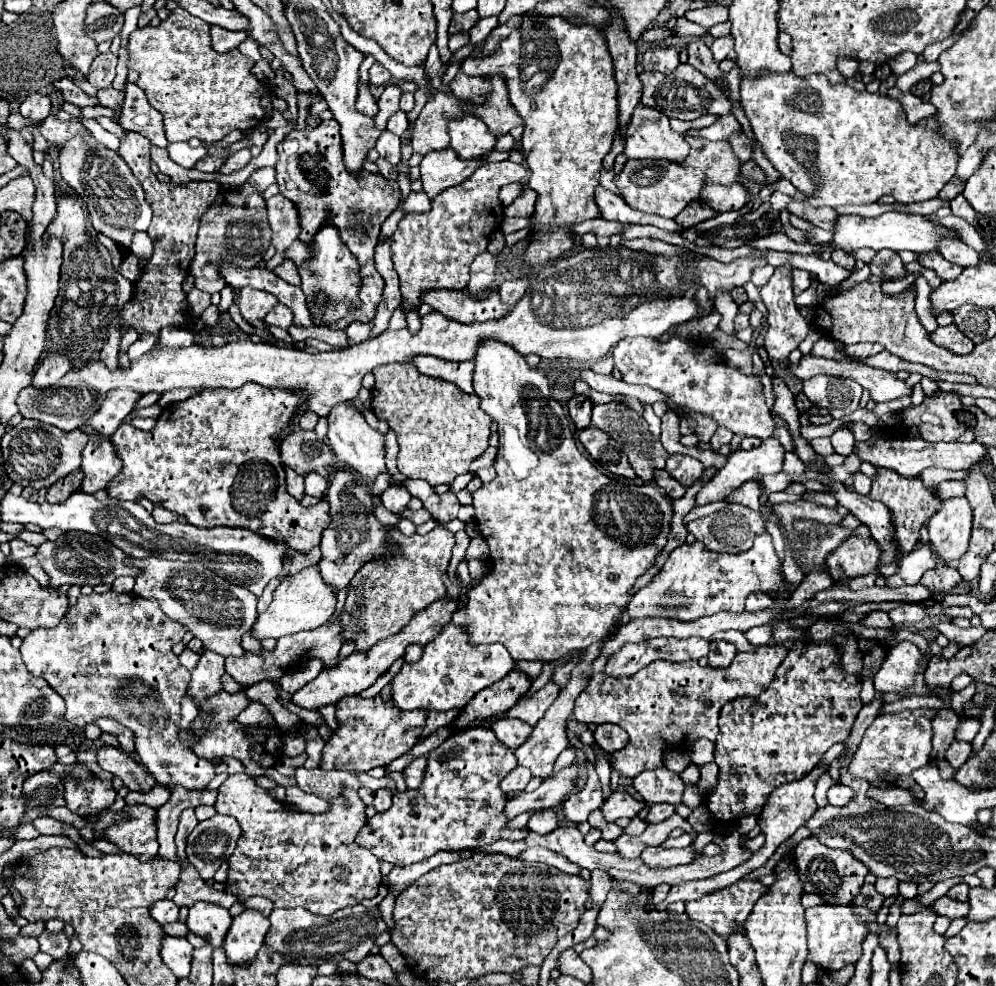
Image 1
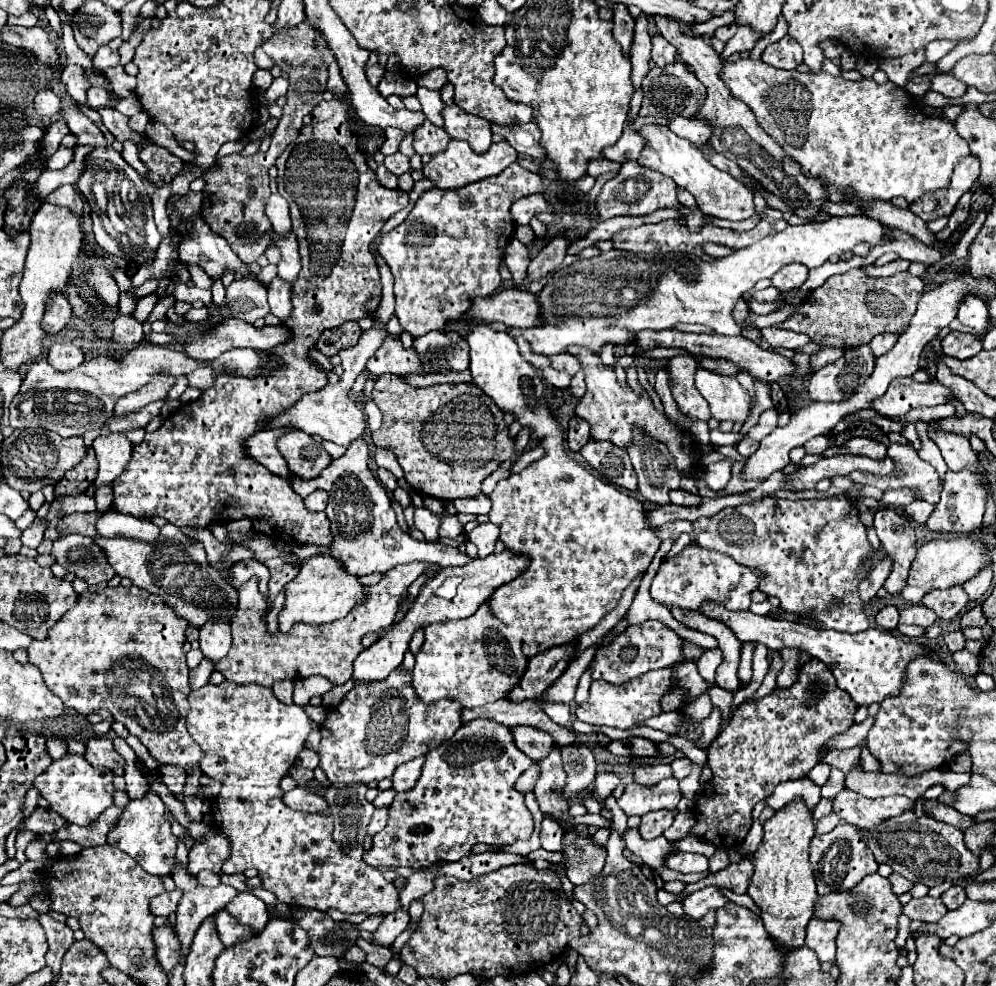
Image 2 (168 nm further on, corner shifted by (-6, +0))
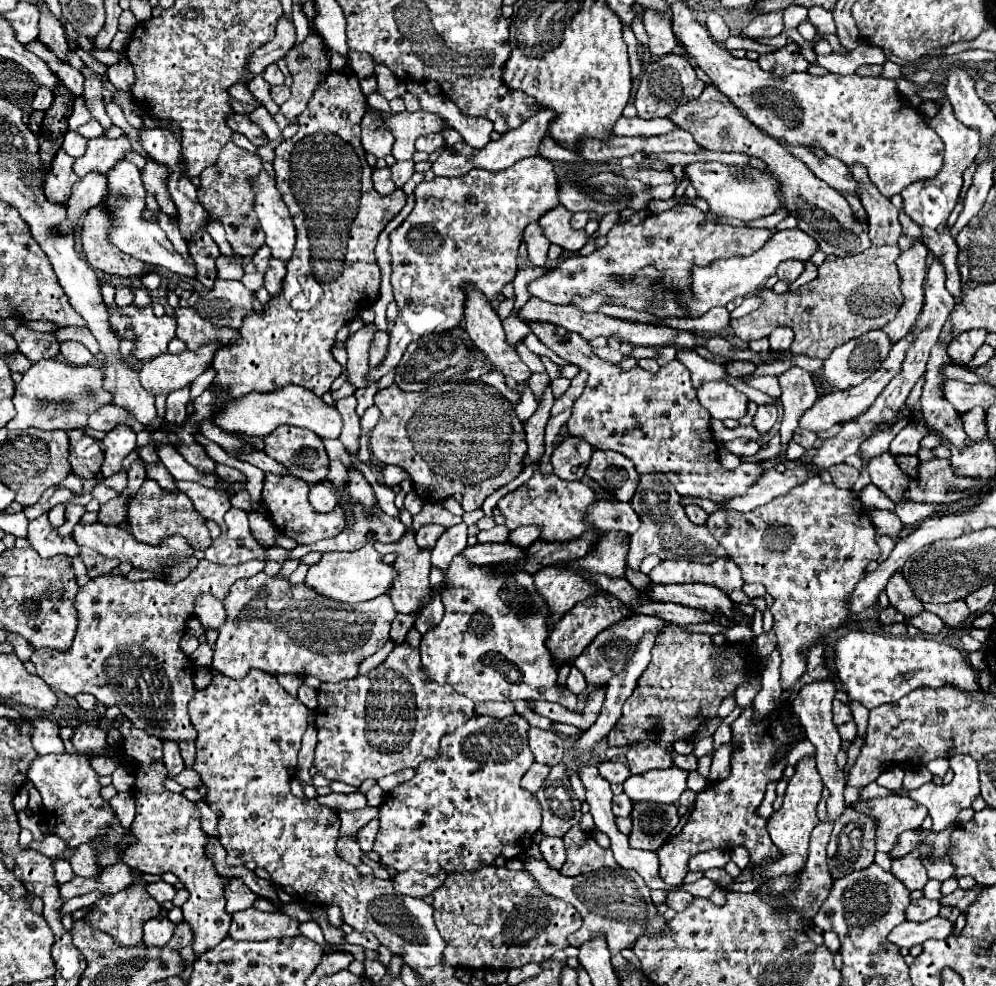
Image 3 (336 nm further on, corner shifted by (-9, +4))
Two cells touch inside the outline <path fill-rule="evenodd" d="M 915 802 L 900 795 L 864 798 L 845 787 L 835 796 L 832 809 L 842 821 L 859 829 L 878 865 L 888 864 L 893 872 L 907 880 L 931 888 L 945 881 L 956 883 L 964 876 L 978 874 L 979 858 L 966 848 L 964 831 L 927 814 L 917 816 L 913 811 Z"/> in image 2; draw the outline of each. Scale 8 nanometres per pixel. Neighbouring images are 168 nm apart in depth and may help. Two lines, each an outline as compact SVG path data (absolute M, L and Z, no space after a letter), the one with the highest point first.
M845 787L838 796L835 796L832 809L842 821L853 824L859 831L866 831L871 838L880 823L915 810L915 802L900 795L864 798Z
M907 811L904 815L880 823L871 838L866 831L860 831L860 834L873 852L878 865L888 864L893 872L914 883L931 888L945 881L956 883L964 876L978 874L979 858L966 848L964 831L939 822L927 814L917 816L914 811Z

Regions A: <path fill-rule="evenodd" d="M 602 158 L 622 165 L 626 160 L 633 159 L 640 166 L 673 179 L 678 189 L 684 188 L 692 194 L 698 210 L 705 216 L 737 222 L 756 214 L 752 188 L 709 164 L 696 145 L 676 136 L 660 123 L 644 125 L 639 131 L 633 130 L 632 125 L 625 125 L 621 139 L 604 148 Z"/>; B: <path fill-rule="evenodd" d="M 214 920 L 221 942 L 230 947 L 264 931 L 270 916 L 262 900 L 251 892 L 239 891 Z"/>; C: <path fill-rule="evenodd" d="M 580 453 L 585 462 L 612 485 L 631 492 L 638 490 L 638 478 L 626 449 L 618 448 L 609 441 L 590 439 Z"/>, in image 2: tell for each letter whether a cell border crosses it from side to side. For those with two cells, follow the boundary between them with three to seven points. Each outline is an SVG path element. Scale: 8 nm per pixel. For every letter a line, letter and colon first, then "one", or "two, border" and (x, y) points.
A: two, border (638, 131), (645, 139), (645, 144), (636, 159)
B: two, border (224, 908), (235, 919), (241, 923), (248, 924), (257, 933)
C: one

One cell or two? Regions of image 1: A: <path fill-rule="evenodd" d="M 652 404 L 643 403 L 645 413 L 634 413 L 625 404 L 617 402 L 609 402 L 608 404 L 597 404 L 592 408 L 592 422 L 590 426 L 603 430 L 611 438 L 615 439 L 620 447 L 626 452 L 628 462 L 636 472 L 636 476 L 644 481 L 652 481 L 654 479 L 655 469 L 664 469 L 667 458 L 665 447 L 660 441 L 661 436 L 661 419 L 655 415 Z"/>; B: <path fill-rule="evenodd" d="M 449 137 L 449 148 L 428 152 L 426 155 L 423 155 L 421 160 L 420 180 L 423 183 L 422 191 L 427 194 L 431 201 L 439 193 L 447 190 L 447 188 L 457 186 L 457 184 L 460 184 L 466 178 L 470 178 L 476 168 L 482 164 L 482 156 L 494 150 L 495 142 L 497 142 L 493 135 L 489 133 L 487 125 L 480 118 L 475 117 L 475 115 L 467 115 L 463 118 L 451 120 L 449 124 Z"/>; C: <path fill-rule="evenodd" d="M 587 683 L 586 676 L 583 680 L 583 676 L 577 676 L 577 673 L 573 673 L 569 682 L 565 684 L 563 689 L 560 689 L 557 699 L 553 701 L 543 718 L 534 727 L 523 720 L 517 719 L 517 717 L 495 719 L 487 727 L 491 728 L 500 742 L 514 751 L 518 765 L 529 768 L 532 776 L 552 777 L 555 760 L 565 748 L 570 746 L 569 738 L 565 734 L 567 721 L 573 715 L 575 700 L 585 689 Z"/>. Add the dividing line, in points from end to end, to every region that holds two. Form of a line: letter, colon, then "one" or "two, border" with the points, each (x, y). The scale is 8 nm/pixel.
A: two, border (641, 414), (650, 433), (659, 439)
B: two, border (449, 147), (461, 158), (478, 158), (480, 160)
C: two, border (532, 727), (529, 735), (513, 750)

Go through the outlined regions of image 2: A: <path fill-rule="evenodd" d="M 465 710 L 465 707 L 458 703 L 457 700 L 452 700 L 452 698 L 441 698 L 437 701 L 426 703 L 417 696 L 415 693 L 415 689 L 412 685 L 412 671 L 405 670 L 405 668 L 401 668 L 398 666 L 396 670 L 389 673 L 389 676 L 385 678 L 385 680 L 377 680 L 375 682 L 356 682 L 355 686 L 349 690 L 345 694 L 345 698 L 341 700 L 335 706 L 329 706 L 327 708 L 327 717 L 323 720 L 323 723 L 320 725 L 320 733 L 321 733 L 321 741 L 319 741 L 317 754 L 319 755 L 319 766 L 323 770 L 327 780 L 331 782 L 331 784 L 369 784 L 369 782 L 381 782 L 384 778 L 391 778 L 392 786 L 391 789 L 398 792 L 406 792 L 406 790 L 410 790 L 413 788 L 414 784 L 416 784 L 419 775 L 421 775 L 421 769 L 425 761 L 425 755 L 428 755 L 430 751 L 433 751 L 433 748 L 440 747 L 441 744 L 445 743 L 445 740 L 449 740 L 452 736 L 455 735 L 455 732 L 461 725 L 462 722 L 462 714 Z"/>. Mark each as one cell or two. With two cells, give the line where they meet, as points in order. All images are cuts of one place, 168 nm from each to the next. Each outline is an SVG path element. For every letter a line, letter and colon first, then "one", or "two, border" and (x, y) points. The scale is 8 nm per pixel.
A: two, border (424, 756), (422, 755), (403, 763), (392, 774), (391, 778)

